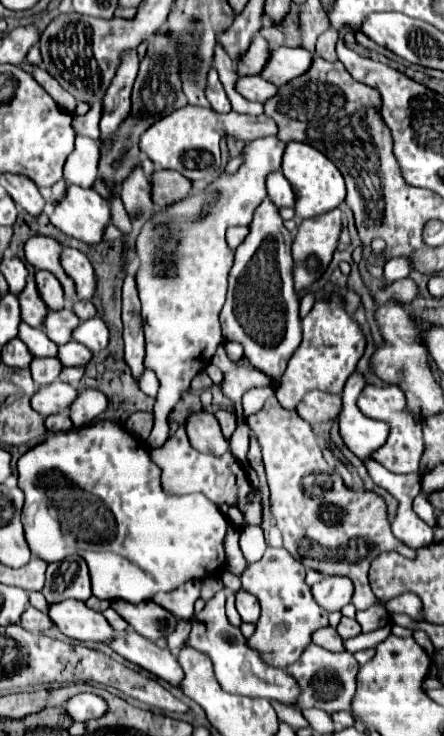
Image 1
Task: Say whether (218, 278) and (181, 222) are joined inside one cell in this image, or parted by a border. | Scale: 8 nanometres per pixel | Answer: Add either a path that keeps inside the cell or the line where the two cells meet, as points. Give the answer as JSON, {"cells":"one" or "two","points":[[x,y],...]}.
{"cells":"one","points":[[206,250]]}

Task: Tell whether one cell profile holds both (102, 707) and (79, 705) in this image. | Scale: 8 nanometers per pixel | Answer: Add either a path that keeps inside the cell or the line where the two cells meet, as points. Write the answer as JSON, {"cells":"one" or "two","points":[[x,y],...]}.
{"cells":"one","points":[[90,702]]}

